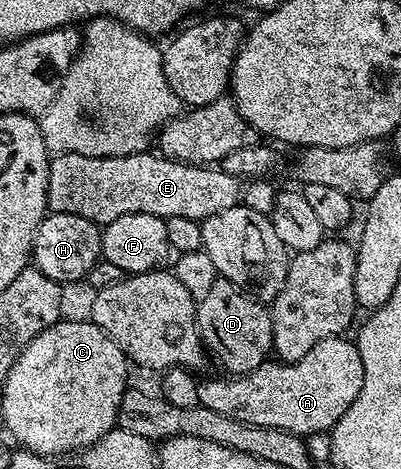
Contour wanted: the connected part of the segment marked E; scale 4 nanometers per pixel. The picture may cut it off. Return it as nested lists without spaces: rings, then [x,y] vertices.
[[[76,151],[56,154],[49,169],[48,208],[106,225],[129,213],[149,213],[158,219],[189,217],[202,221],[240,206],[244,184],[237,177],[215,165],[178,163],[162,154],[151,154],[104,159],[85,157]]]

